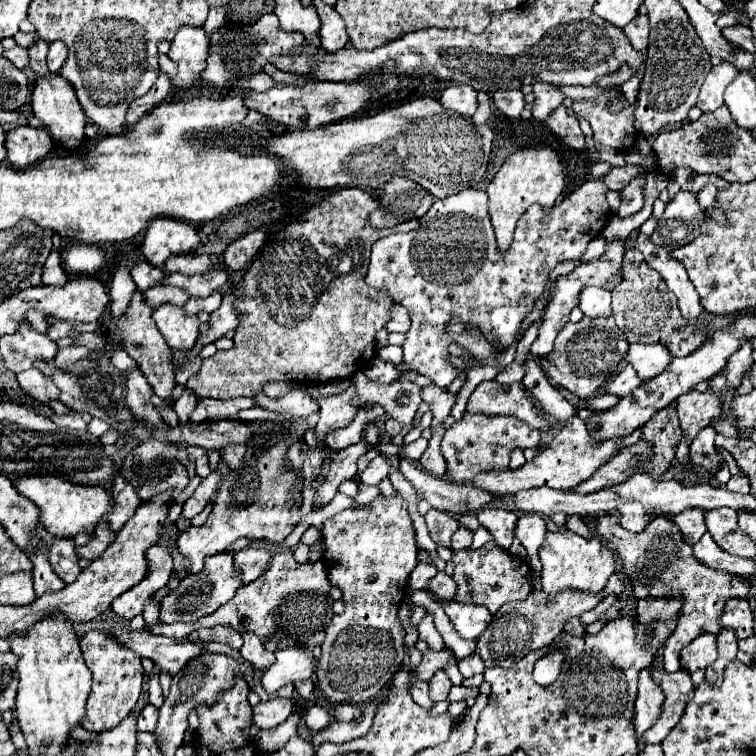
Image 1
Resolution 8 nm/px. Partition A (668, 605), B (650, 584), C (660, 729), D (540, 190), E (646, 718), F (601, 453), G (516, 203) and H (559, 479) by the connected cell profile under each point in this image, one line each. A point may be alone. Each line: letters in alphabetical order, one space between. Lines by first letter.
A
B
C
D G
E
F H

